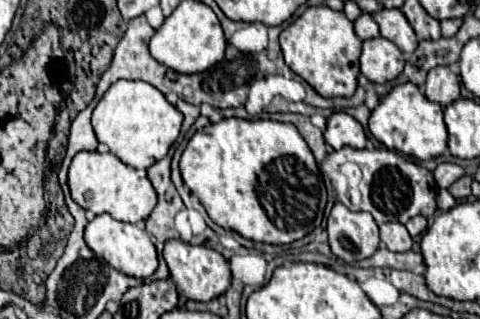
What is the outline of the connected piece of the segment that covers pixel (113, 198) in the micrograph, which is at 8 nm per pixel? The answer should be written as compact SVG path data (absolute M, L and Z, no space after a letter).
M79 152L69 166L69 190L81 208L95 214L111 214L115 220L131 224L145 220L157 204L157 192L145 170L135 170L123 164L111 152Z

